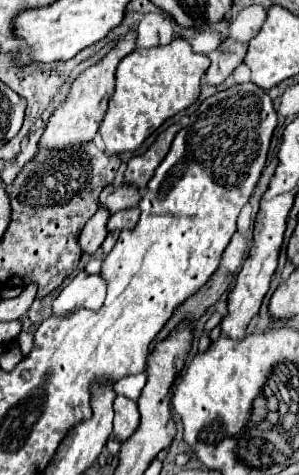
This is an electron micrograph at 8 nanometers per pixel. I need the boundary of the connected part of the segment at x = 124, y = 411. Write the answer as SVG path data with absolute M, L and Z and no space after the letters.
M118 395L116 401L114 401L114 411L116 411L116 417L114 417L114 435L118 439L116 439L116 443L108 443L106 445L110 455L118 455L120 443L126 441L138 429L138 423L140 423L140 413L138 413L136 401L132 401L132 399L126 399L126 397Z

